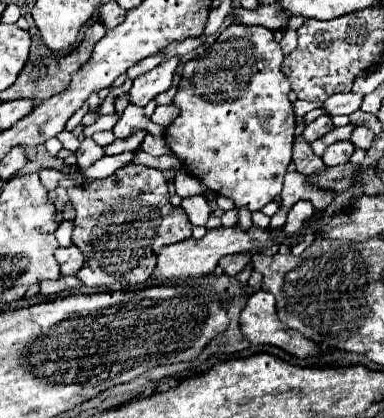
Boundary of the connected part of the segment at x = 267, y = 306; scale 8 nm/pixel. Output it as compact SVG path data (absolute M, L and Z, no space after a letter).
M255 291L253 295L249 295L247 305L243 307L241 315L239 315L239 327L243 337L249 343L255 345L277 345L283 351L305 359L317 353L317 345L309 339L305 339L301 333L289 329L287 325L283 325L275 313L275 299L273 295L265 293L265 291Z

